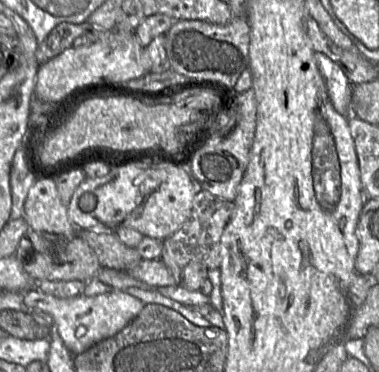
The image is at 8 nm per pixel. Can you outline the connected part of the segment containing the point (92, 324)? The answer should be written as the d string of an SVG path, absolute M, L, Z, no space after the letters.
M33 288L24 293L23 301L26 307L41 309L53 317L61 340L74 355L78 355L96 343L117 334L146 305L138 298L120 290L111 290L92 297L78 295L73 298L61 299L46 294L38 288Z

